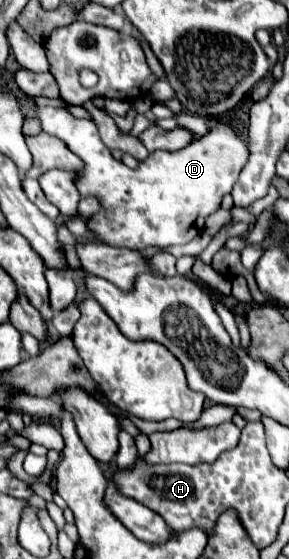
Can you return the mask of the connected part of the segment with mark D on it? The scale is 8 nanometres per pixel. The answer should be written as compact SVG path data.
M40 107L36 117L42 121L42 131L62 139L84 161L78 179L80 193L84 197L96 195L102 201L102 209L92 215L88 227L102 243L112 247L186 245L204 229L206 217L218 209L222 197L232 191L238 173L250 157L244 129L216 123L204 137L194 139L184 149L172 153L154 151L138 169L128 169L110 155L92 119L74 119L70 111L56 107Z

